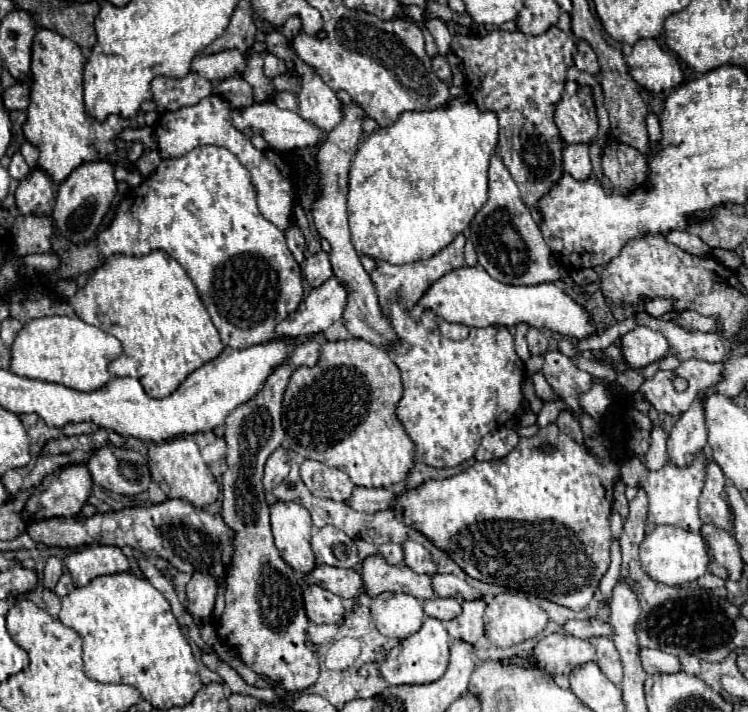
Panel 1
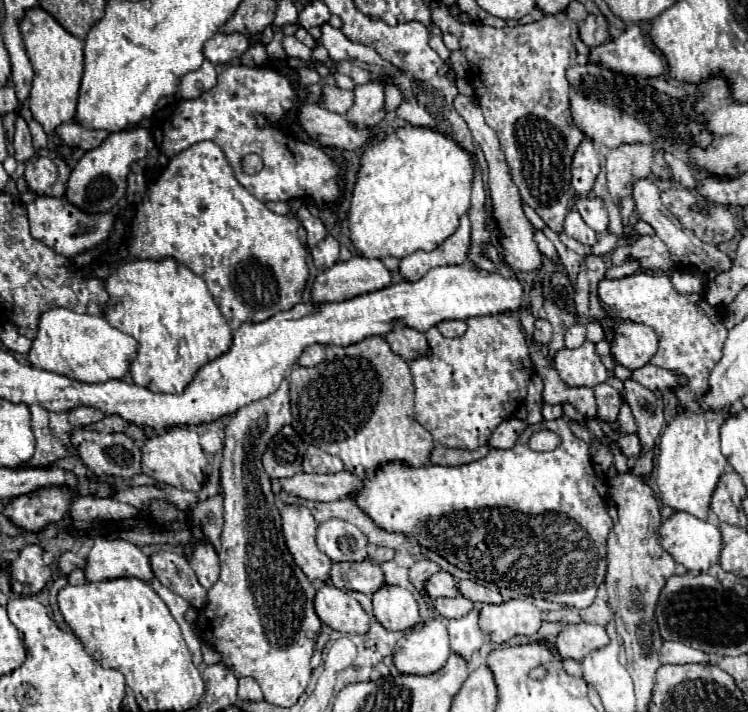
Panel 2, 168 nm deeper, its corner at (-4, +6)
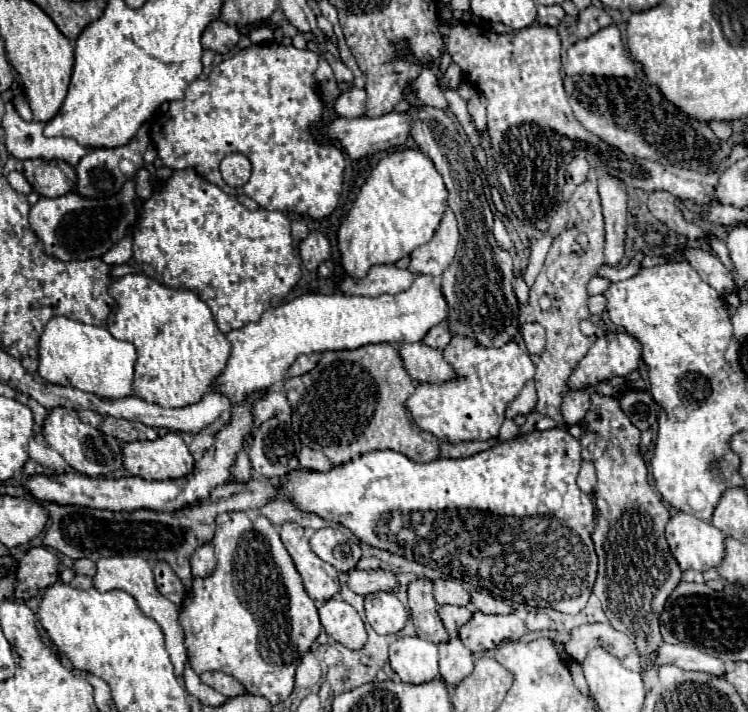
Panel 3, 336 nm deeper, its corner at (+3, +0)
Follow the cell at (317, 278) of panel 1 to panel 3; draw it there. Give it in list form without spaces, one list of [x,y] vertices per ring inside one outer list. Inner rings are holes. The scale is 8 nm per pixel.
[[[313,230],[301,244],[299,244],[299,254],[307,270],[317,270],[321,262],[325,262],[331,256],[331,246],[329,240],[325,238],[323,232]]]

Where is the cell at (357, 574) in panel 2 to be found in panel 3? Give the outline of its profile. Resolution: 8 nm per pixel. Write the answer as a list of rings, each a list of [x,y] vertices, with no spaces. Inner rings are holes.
[[[351,570],[349,572],[349,580],[347,580],[349,588],[361,596],[373,594],[373,592],[397,592],[399,582],[397,576],[391,570]]]

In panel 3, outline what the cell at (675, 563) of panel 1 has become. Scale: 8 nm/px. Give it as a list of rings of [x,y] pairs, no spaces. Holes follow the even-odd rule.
[[[677,512],[667,524],[667,542],[681,570],[717,568],[725,558],[725,536],[711,522]]]

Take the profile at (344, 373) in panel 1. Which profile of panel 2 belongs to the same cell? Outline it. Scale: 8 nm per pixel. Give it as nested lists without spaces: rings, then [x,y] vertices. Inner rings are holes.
[[[368,336],[350,346],[326,346],[326,360],[314,368],[294,366],[290,372],[290,400],[292,400],[292,428],[300,432],[306,444],[312,444],[332,456],[338,456],[346,470],[358,478],[372,476],[388,462],[402,462],[412,468],[428,464],[434,440],[414,420],[414,384],[410,364],[394,354],[384,336]]]

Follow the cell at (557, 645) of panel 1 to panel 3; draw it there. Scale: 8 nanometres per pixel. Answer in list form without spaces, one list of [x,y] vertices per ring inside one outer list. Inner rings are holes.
[[[587,624],[587,626],[575,628],[571,632],[571,640],[565,644],[565,652],[573,660],[583,662],[587,652],[597,646],[605,648],[607,652],[619,658],[635,652],[633,640],[627,634],[621,634],[619,630],[613,630],[613,626],[609,624]]]

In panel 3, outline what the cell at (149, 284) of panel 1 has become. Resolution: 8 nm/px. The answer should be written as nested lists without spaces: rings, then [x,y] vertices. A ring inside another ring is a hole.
[[[127,274],[119,280],[115,280],[111,286],[109,286],[109,294],[115,298],[115,308],[111,310],[109,314],[109,320],[107,320],[107,328],[109,332],[117,338],[117,340],[127,340],[131,344],[135,344],[137,348],[137,364],[135,364],[135,380],[133,380],[133,392],[137,398],[145,400],[145,402],[153,402],[153,404],[159,404],[159,406],[165,406],[165,408],[181,408],[181,406],[189,406],[189,404],[195,404],[199,402],[215,384],[217,384],[217,378],[221,376],[221,372],[225,370],[225,364],[227,364],[227,358],[229,358],[229,352],[231,352],[231,344],[227,342],[225,334],[217,328],[215,320],[213,320],[213,314],[209,310],[209,306],[191,290],[173,290],[173,288],[167,288],[155,280],[151,280],[149,276],[145,274]]]

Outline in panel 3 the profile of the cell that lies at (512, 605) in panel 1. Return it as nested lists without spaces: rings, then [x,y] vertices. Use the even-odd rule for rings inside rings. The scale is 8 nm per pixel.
[[[475,612],[473,618],[459,628],[459,638],[471,652],[485,652],[505,640],[519,640],[525,632],[527,628],[517,614],[487,616],[483,612]]]

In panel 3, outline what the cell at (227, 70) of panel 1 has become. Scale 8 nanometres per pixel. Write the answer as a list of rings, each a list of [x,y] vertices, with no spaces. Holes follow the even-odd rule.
[[[213,20],[203,36],[201,36],[201,44],[203,48],[209,48],[213,52],[219,52],[219,54],[227,54],[239,40],[239,32],[235,26],[229,26],[221,20]]]

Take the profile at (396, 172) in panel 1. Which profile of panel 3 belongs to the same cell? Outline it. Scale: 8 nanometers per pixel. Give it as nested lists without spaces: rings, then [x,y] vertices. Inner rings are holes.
[[[399,150],[393,152],[377,162],[375,168],[371,168],[359,196],[353,202],[353,208],[349,210],[345,222],[339,226],[337,232],[337,246],[341,252],[341,266],[351,278],[365,278],[367,270],[375,264],[393,264],[401,260],[403,256],[411,254],[417,246],[427,244],[445,212],[447,202],[447,188],[443,184],[443,178],[435,170],[433,162],[421,152],[421,150]]]

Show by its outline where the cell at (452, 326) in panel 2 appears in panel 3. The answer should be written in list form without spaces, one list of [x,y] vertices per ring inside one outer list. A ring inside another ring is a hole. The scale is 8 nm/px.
[[[439,324],[439,326],[433,326],[433,328],[425,334],[425,338],[423,338],[421,342],[427,344],[427,346],[431,346],[431,348],[435,348],[435,350],[443,350],[443,348],[449,344],[451,336],[453,336],[451,330],[449,330],[447,326]]]

